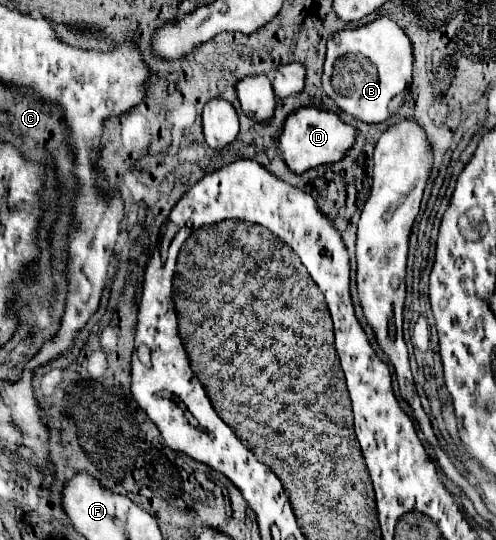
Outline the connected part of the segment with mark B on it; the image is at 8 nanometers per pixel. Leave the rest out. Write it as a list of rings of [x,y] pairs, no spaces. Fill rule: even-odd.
[[[380,16],[360,28],[340,30],[330,36],[322,86],[324,92],[354,120],[378,124],[396,114],[392,112],[392,102],[398,98],[400,104],[402,96],[410,90],[412,68],[414,68],[414,52],[408,34],[394,20]],[[344,60],[358,60],[352,80],[348,80],[348,92],[342,92],[334,86],[334,76],[342,76],[342,72],[348,72]]]

